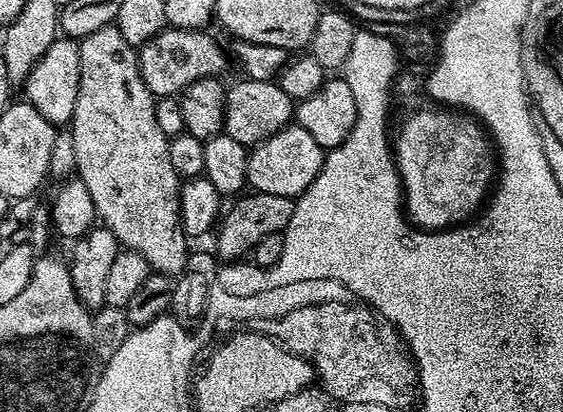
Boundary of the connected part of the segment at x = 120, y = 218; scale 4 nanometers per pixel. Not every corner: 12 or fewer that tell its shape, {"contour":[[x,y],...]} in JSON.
{"contour":[[80,39],[76,177],[156,273],[181,274],[182,179],[137,50]]}

